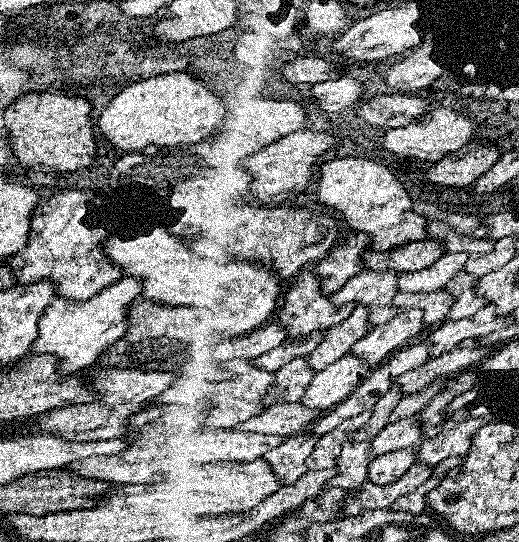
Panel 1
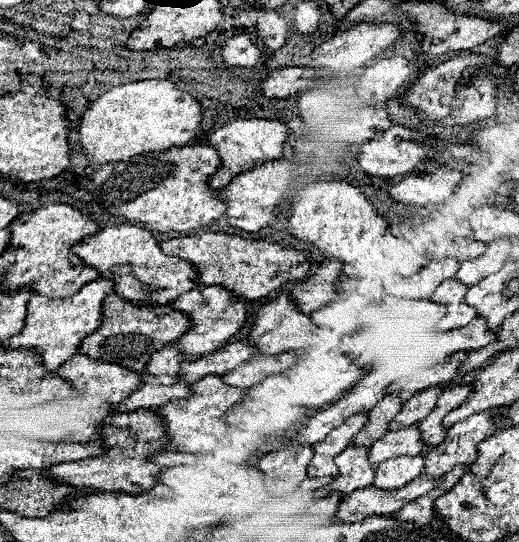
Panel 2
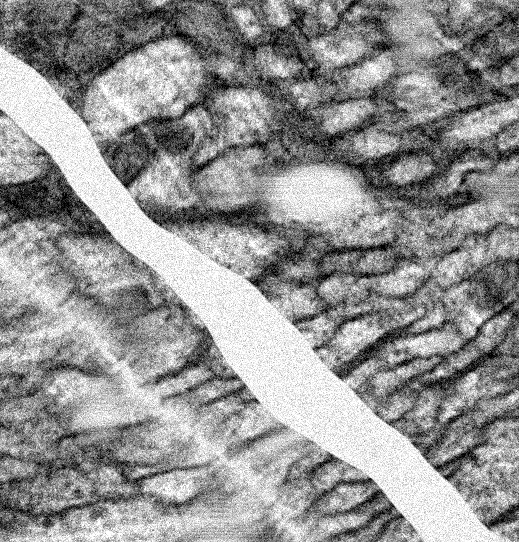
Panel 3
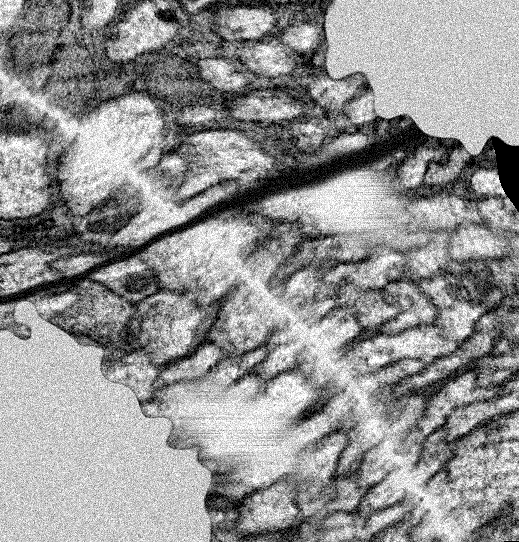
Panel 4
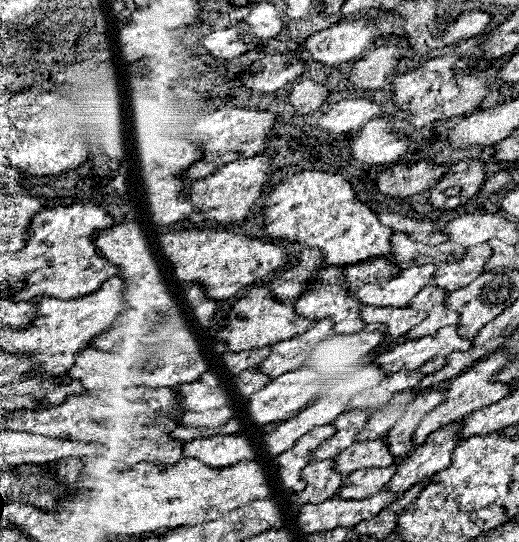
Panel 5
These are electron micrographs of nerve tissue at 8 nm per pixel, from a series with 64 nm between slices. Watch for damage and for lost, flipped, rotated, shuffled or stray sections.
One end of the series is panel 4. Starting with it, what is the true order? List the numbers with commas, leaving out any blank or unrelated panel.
4, 3, 5, 2, 1

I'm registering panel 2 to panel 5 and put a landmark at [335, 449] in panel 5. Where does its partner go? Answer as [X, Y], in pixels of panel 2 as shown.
[361, 442]

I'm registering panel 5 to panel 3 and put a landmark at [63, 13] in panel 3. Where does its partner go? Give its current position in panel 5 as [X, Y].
[62, 40]

